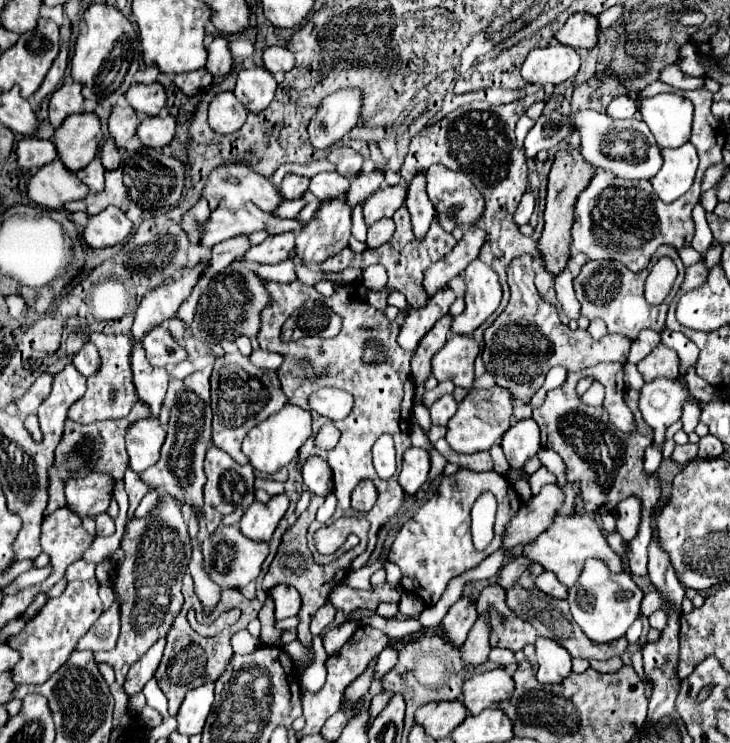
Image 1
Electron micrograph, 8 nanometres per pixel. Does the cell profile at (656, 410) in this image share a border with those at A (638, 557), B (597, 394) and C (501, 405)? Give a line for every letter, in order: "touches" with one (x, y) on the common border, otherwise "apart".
A: touches (643, 419)
B: apart
C: apart

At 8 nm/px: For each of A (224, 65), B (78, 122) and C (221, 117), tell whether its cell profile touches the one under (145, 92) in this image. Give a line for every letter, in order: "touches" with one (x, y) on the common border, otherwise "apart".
A: apart
B: apart
C: apart

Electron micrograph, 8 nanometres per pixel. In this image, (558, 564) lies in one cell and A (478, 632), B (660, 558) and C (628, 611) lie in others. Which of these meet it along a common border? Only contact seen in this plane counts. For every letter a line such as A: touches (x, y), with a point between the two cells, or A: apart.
A: apart
B: apart
C: touches (596, 559)

